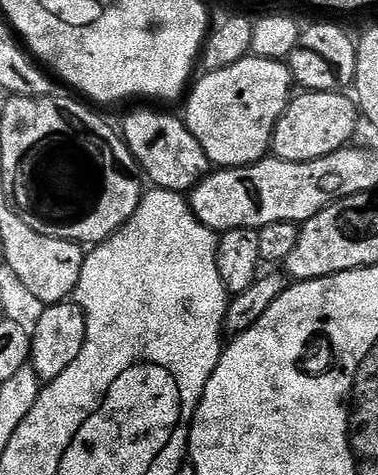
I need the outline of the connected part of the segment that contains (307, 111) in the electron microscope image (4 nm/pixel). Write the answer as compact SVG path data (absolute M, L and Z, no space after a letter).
M298 92L285 108L285 114L273 132L271 146L272 156L281 161L303 163L323 159L335 151L346 148L357 133L359 106L352 96L339 93L306 93Z

